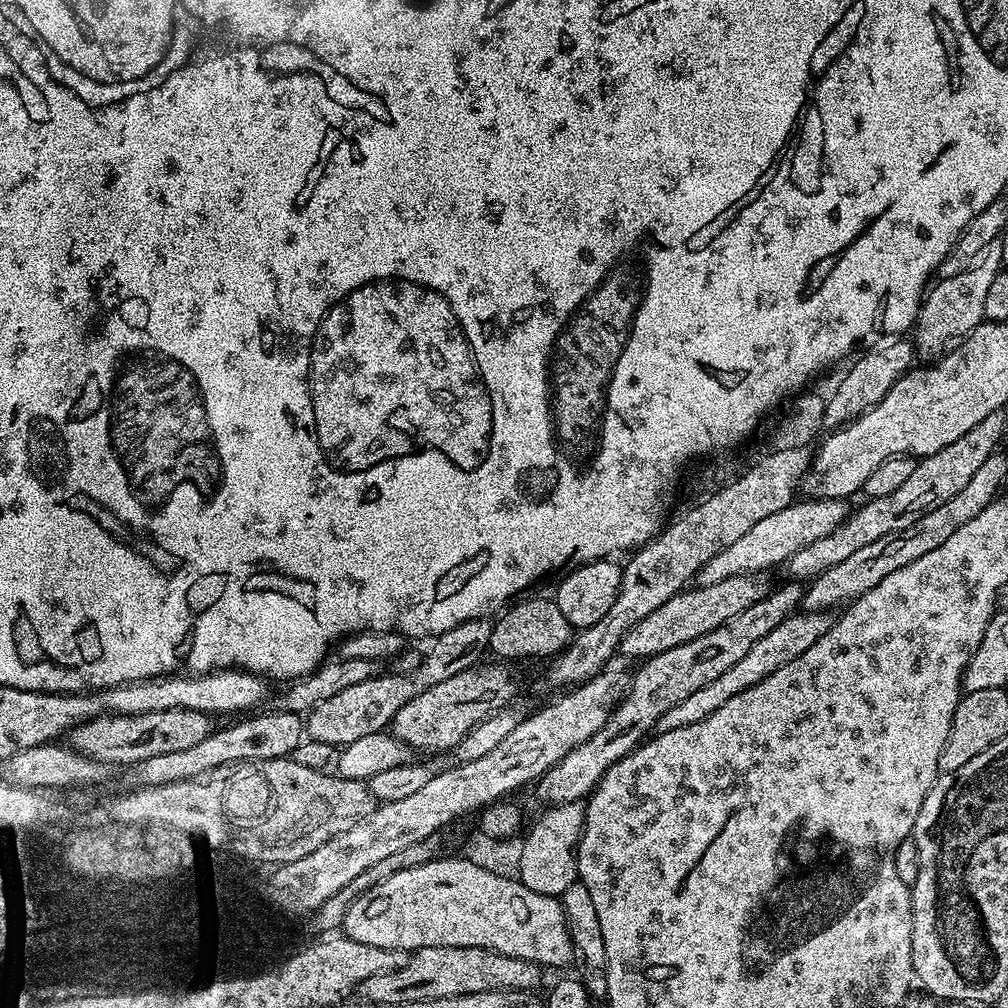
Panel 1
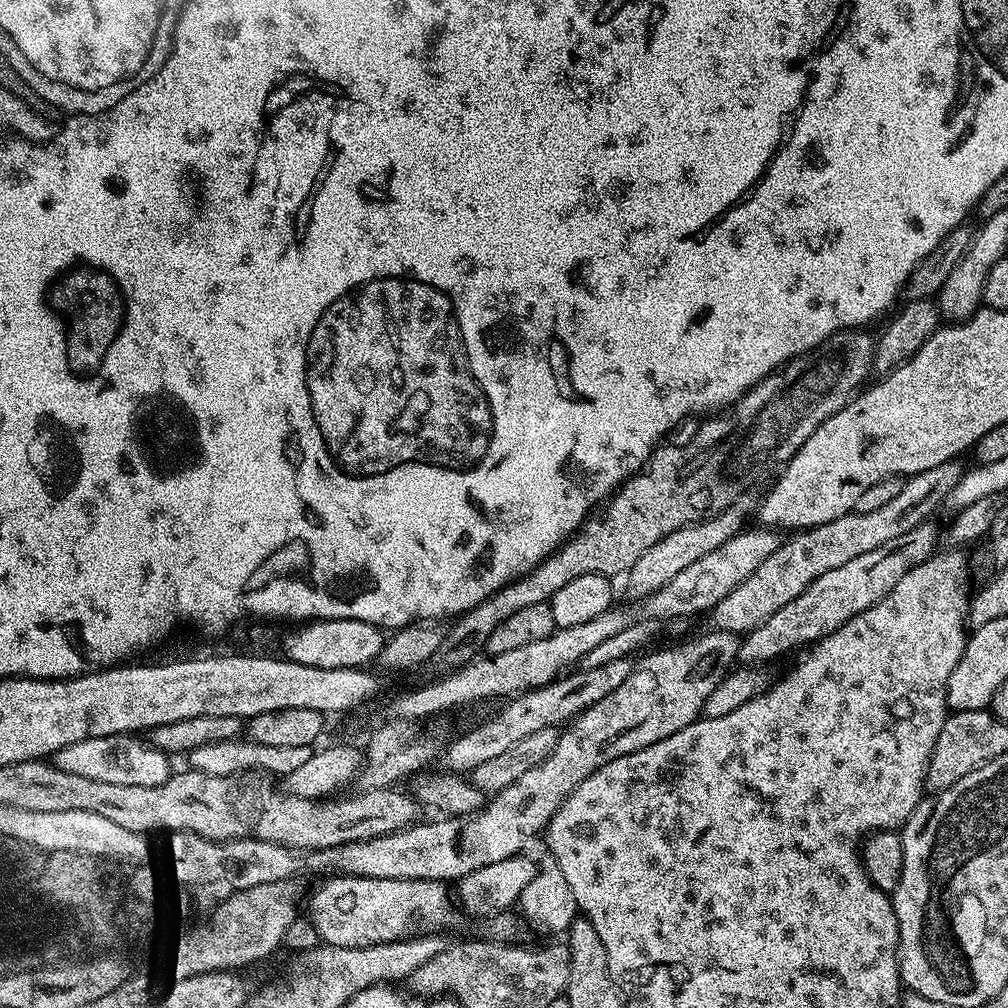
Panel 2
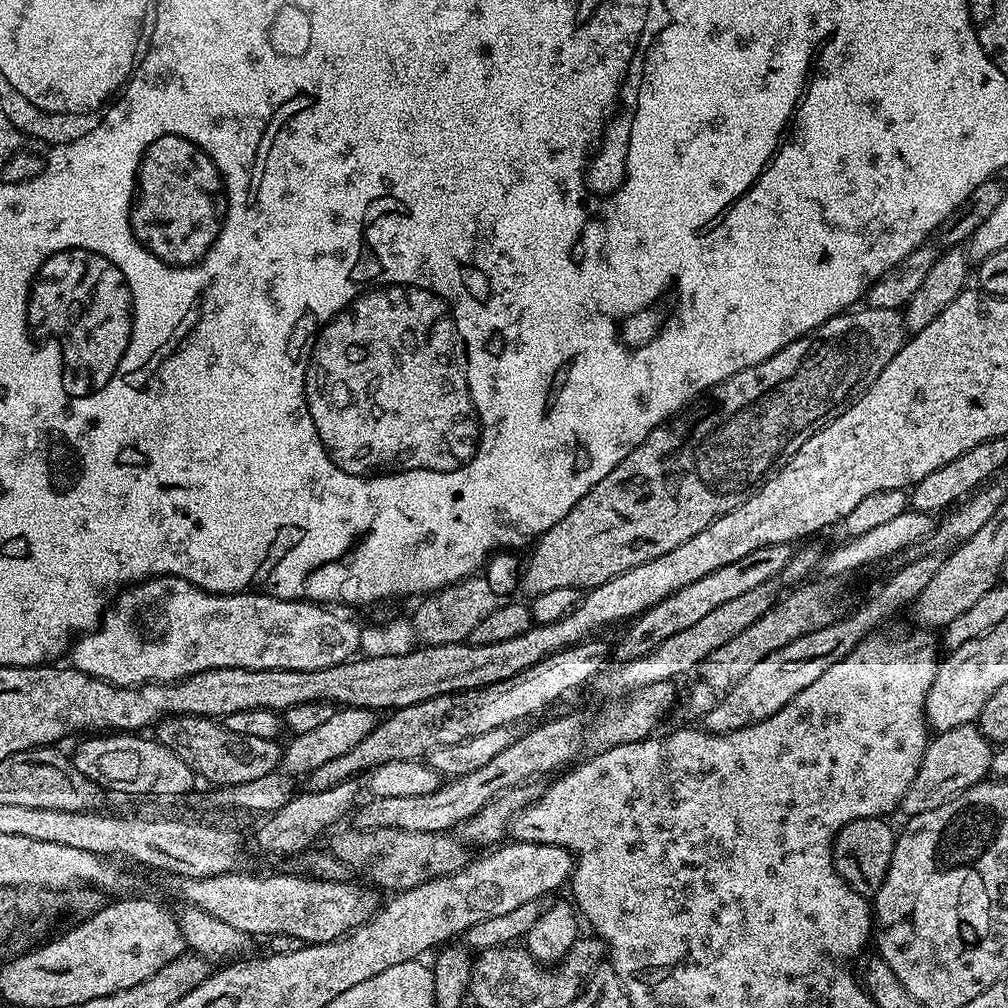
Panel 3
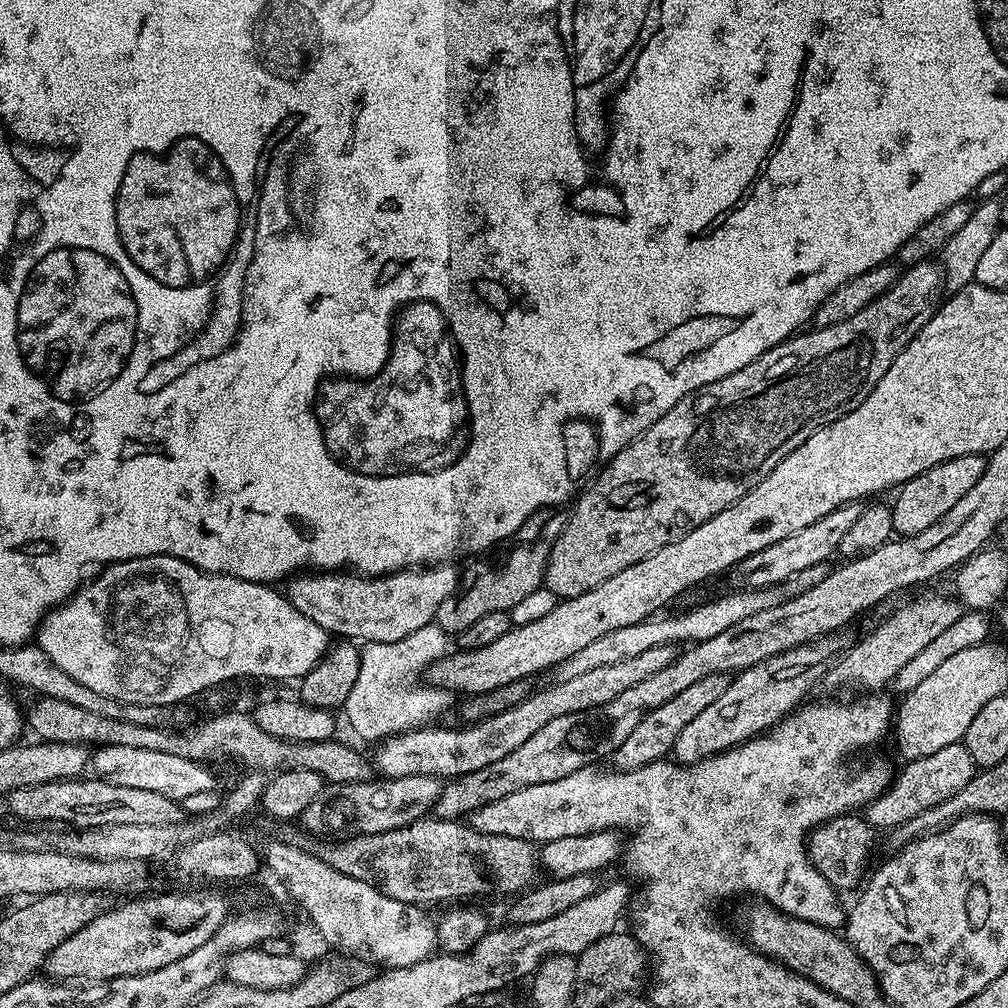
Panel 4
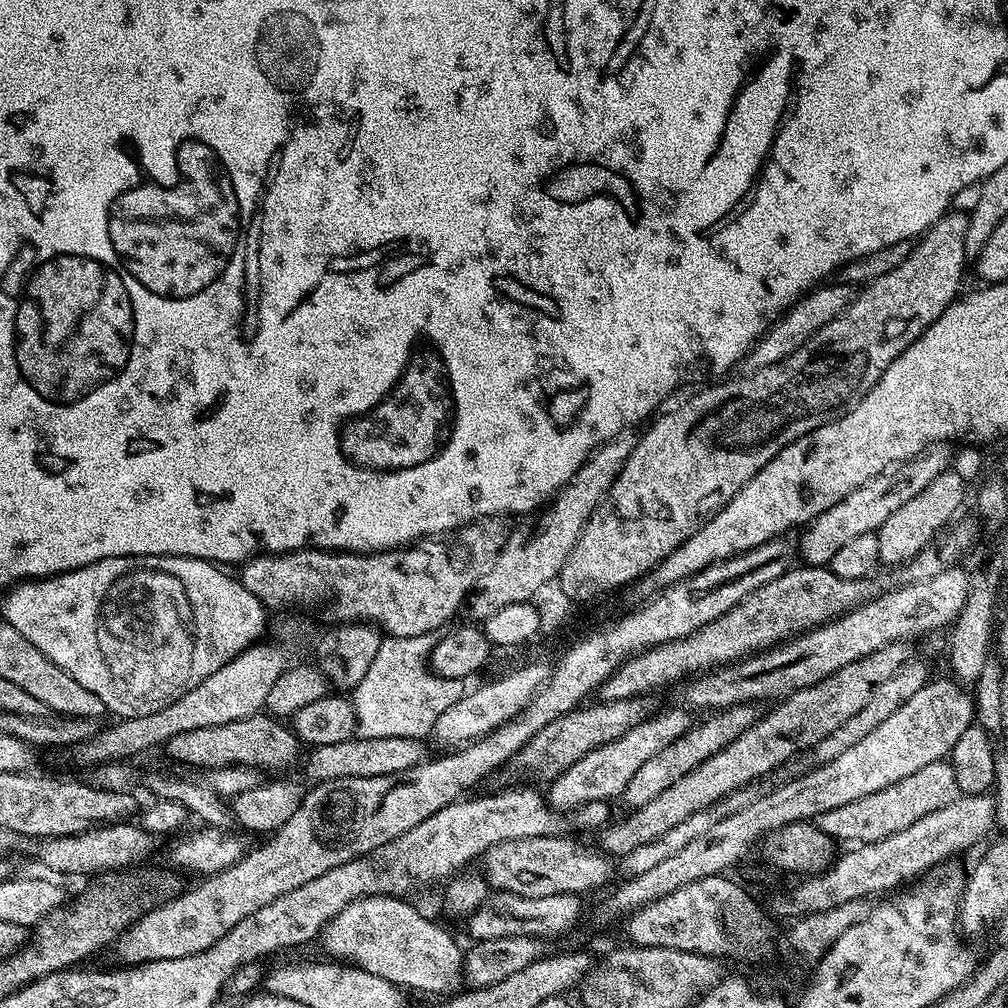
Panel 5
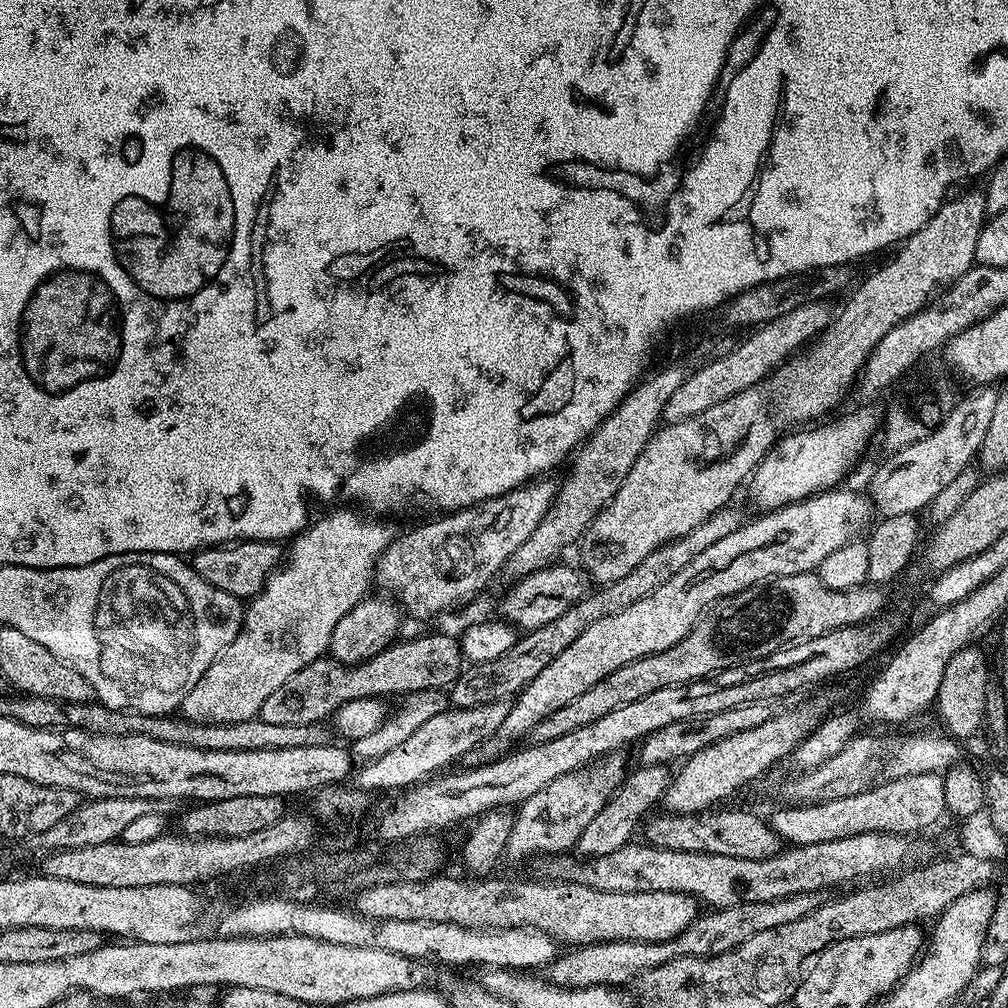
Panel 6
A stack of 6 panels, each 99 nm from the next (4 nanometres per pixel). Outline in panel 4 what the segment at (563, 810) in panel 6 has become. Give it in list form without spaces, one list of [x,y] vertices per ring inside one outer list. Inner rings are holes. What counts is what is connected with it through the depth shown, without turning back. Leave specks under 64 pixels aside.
[[[710,674],[710,678],[701,678],[699,682],[694,682],[694,686],[670,698],[670,702],[662,702],[658,710],[650,710],[650,714],[646,714],[646,718],[642,718],[642,722],[638,722],[635,730],[627,736],[626,742],[618,746],[614,754],[615,767],[620,770],[634,770],[652,764],[655,760],[665,759],[671,753],[678,734],[682,734],[682,730],[697,714],[702,714],[706,706],[711,706],[723,694],[728,682],[729,677],[725,674]]]

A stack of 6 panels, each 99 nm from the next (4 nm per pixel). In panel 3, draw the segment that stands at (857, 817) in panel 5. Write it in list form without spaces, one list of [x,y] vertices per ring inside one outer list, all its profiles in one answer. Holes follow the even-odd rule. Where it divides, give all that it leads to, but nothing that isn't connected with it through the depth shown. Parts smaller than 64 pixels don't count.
[[[975,723],[954,726],[954,730],[935,733],[929,739],[926,754],[918,766],[918,774],[906,790],[899,811],[909,817],[926,814],[926,810],[938,810],[938,806],[989,775],[993,751],[992,741],[981,734]]]

